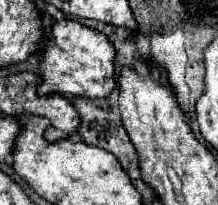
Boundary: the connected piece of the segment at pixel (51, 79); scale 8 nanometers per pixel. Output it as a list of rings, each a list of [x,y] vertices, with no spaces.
[[[56,21],[46,45],[46,53],[42,59],[42,73],[44,81],[38,87],[40,95],[58,93],[64,97],[92,97],[104,99],[108,97],[114,87],[114,59],[116,49],[104,33],[98,33],[90,27],[84,27],[76,21]]]

